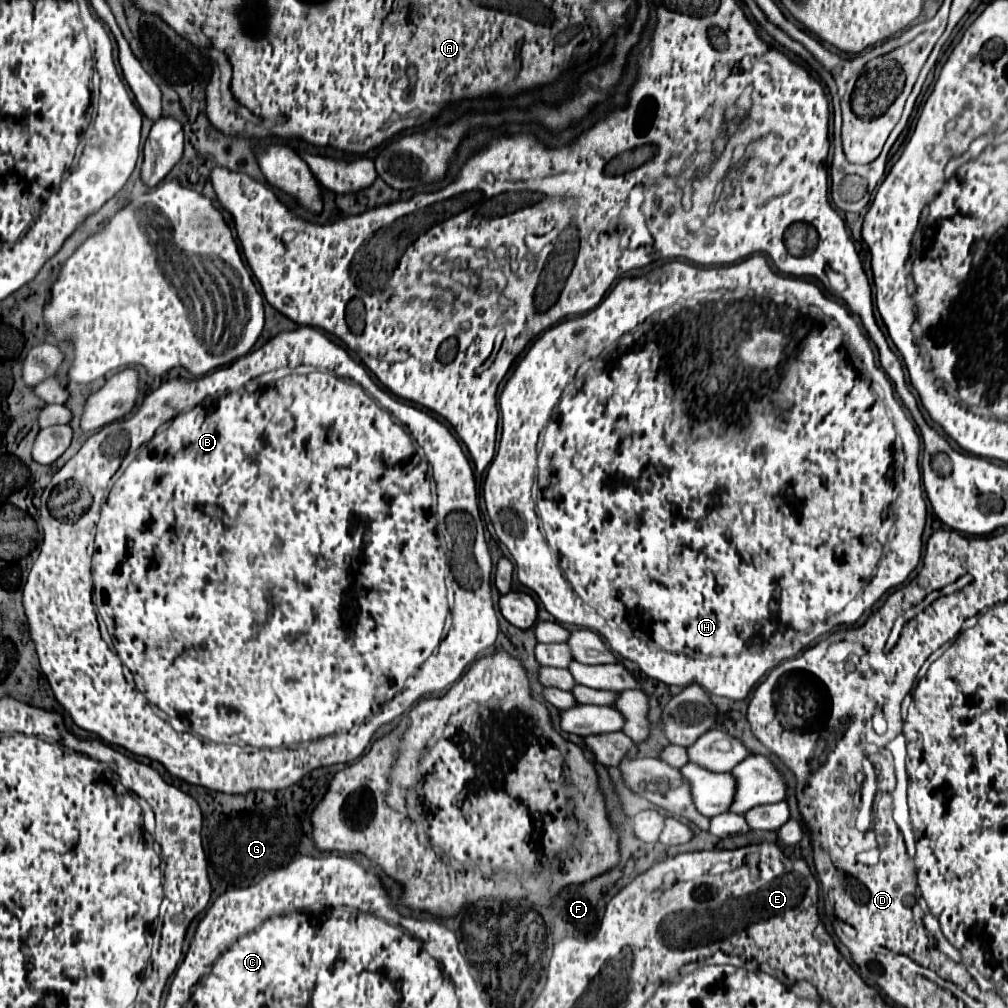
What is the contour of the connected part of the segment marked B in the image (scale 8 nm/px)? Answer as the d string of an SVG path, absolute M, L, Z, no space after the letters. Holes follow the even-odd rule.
M299 327L295 331L283 331L279 335L275 335L273 339L269 339L261 349L257 351L251 351L234 361L233 365L229 367L223 367L211 375L205 375L201 379L193 379L193 381L167 381L163 383L157 391L153 391L151 395L145 397L143 405L137 409L137 413L133 413L131 417L127 419L121 419L121 421L115 421L111 425L105 425L99 433L95 433L93 437L89 437L85 441L85 445L79 449L79 455L75 455L73 459L69 459L65 463L65 469L71 469L71 467L83 467L87 469L87 473L79 471L73 479L77 481L77 485L85 485L85 489L89 489L89 505L41 505L41 517L39 517L39 525L41 525L41 531L43 531L43 543L41 543L41 553L37 557L37 561L33 563L31 571L29 571L29 577L27 577L27 583L25 583L25 591L23 591L23 605L25 605L25 613L27 613L27 619L29 619L29 629L31 629L31 639L35 641L35 647L37 647L37 655L39 655L39 661L41 661L41 669L43 673L47 675L49 679L49 685L57 697L57 701L65 707L65 711L73 717L73 721L81 727L81 729L87 729L91 733L97 733L105 743L109 745L119 745L119 747L125 747L127 751L135 753L135 755L143 755L143 757L149 757L153 761L159 761L173 777L181 779L181 781L187 781L191 785L201 785L201 787L207 787L211 791L219 791L219 793L231 793L231 795L247 795L249 791L277 791L277 789L285 789L285 787L291 787L295 785L301 777L305 777L309 771L313 769L319 769L319 767L329 767L329 765L337 765L337 763L351 763L355 761L357 757L363 755L365 747L369 745L373 733L385 725L385 723L391 723L395 717L403 715L407 709L411 709L421 697L429 695L429 693L439 693L447 687L451 687L465 671L467 665L471 665L477 655L483 651L483 649L489 649L495 639L497 639L497 633L499 633L499 621L497 621L497 615L495 615L495 609L493 609L493 597L491 597L491 569L493 569L493 561L491 561L491 555L489 555L489 547L487 547L487 541L485 541L485 535L483 535L483 521L481 521L481 515L479 515L479 505L477 505L477 489L475 489L475 477L473 477L473 469L469 465L469 461L465 459L465 453L461 449L461 445L457 443L457 439L449 433L449 429L445 425L441 425L435 417L431 417L429 413L409 405L409 403L403 403L401 399L389 395L387 391L383 391L381 387L377 387L371 377L367 375L367 371L363 369L363 365L355 363L345 349L341 349L339 345L331 343L327 339L325 332L314 327ZM171 421L169 429L163 431L163 433L155 433L163 423ZM413 439L421 445L421 451L423 455L419 455L419 451L415 449L413 445ZM131 451L139 451L137 459L129 465L129 469L125 469L125 473L117 479L117 481L111 481L113 475L119 471L121 463L123 463L123 457ZM427 465L433 469L433 479L437 483L437 495L439 495L439 503L437 503L437 513L431 511L431 487L429 487L429 481L427 481ZM99 517L99 523L97 523L97 535L95 535L95 553L93 553L93 583L91 583L91 557L87 553L87 547L93 539L93 533L95 533L95 521ZM439 521L445 521L445 529L449 533L449 539L451 539L451 547L449 547L449 553L453 553L453 549L465 549L465 553L457 553L457 557L451 557L449 555L449 561L445 557L445 549L441 545L441 539L439 539L439 533L437 533L437 527L433 527L433 523L439 523ZM97 615L103 619L103 623L107 625L107 631L111 635L111 641L113 641L113 647L117 651L117 657L109 647L107 643L101 639L101 633L99 633L99 625L97 625ZM447 615L452 617L451 629L449 633L444 635L444 625ZM437 648L435 653L435 659L427 659L429 653L433 653L433 649ZM125 667L129 667L129 671L133 673L133 679L135 681L129 681L125 677ZM399 683L403 687L401 693L397 693L393 697L393 685L399 687Z

